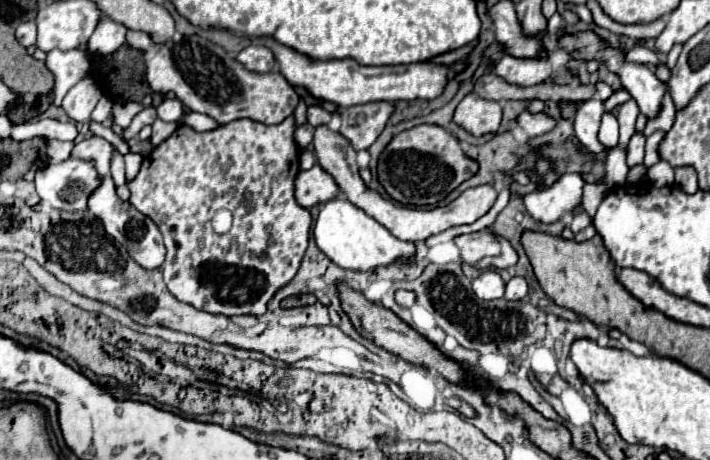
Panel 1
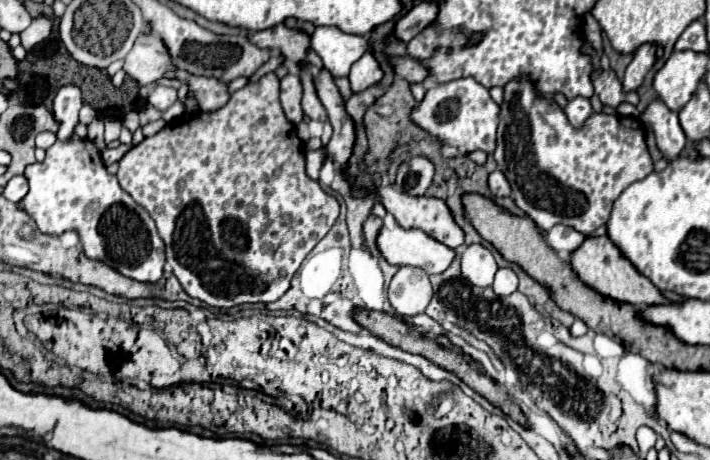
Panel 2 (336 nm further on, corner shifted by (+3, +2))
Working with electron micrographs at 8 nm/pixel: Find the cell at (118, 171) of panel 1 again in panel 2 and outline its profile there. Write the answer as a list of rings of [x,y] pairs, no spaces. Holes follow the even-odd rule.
[[[271,72],[265,74],[261,80],[247,84],[245,88],[233,92],[231,100],[215,110],[215,112],[187,112],[185,116],[179,116],[175,120],[171,120],[161,132],[157,132],[155,136],[145,138],[141,144],[133,146],[119,162],[119,172],[117,172],[119,184],[121,188],[137,202],[141,204],[149,216],[155,220],[159,236],[165,242],[165,254],[167,254],[167,262],[173,268],[173,274],[177,276],[177,280],[181,282],[183,290],[191,296],[197,298],[201,302],[205,302],[211,308],[221,308],[221,310],[229,310],[233,306],[241,306],[241,304],[257,304],[257,302],[275,302],[279,300],[291,286],[291,280],[295,276],[295,272],[299,270],[301,262],[305,260],[305,256],[315,248],[315,244],[331,230],[331,226],[335,224],[337,216],[339,216],[339,202],[325,194],[319,186],[319,182],[311,180],[305,174],[305,146],[297,136],[295,126],[285,118],[281,102],[279,102],[279,78]]]

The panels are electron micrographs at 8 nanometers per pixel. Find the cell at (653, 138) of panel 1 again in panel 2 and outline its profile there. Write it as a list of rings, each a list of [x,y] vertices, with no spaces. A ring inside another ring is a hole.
[[[529,76],[513,78],[503,86],[503,104],[499,106],[497,148],[493,152],[497,168],[507,176],[515,204],[547,232],[555,224],[571,226],[583,234],[591,234],[609,218],[613,200],[633,182],[653,172],[653,160],[647,150],[645,132],[637,118],[621,114],[595,112],[583,126],[573,128],[563,110],[549,98],[541,96]]]

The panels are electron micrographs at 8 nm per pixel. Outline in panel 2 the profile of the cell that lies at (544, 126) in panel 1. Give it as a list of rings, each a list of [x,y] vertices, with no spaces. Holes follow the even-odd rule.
[[[577,96],[577,98],[567,102],[563,112],[565,112],[567,120],[577,128],[577,126],[581,126],[589,118],[589,114],[593,114],[593,108],[591,108],[591,102],[587,98]]]

